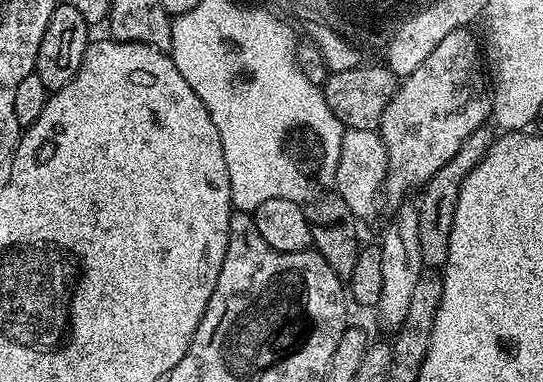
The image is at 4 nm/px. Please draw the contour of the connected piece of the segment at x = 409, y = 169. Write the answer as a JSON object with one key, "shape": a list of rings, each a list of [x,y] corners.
{"shape":[[[462,29],[455,33],[447,33],[447,37],[443,37],[439,45],[435,45],[435,50],[427,57],[427,61],[423,61],[423,65],[419,65],[415,73],[406,75],[400,80],[396,93],[382,114],[379,134],[385,143],[389,158],[383,191],[386,196],[389,194],[393,205],[400,204],[408,196],[405,195],[408,191],[416,192],[432,175],[439,173],[439,169],[443,169],[447,161],[458,158],[461,155],[463,141],[467,141],[471,133],[475,133],[490,122],[491,91],[487,86],[483,51],[479,46],[478,36],[476,39],[471,32],[472,30]]]}

